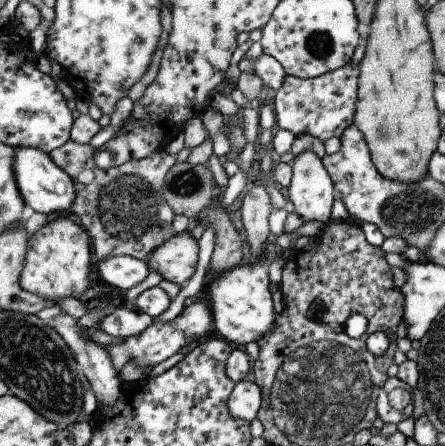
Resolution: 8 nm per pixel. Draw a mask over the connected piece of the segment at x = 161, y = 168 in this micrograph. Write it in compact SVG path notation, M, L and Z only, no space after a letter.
M68 140L66 144L49 152L54 164L57 164L72 179L76 196L71 208L72 216L86 229L92 238L94 248L94 262L100 262L109 256L130 255L147 263L152 256L154 248L159 247L165 240L175 234L172 229L172 220L175 212L162 196L162 185L165 183L166 173L176 163L176 156L170 155L165 150L151 152L141 159L130 159L117 167L103 169L97 167L94 153L97 151L90 143L81 145Z

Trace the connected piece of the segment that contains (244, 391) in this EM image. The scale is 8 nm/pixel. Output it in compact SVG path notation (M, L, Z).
M240 381L230 393L227 407L234 418L247 420L249 423L257 418L258 411L262 406L260 388L255 382Z

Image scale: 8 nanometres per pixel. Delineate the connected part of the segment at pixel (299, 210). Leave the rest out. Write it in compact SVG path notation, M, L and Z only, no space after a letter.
M313 151L296 155L291 165L292 176L288 190L295 212L304 223L330 221L333 189L335 188L323 160Z

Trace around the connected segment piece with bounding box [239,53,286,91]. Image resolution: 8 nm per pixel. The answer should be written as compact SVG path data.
M264 53L254 58L243 57L239 69L241 72L254 73L263 80L266 88L276 91L282 86L286 76L284 67L273 56Z

